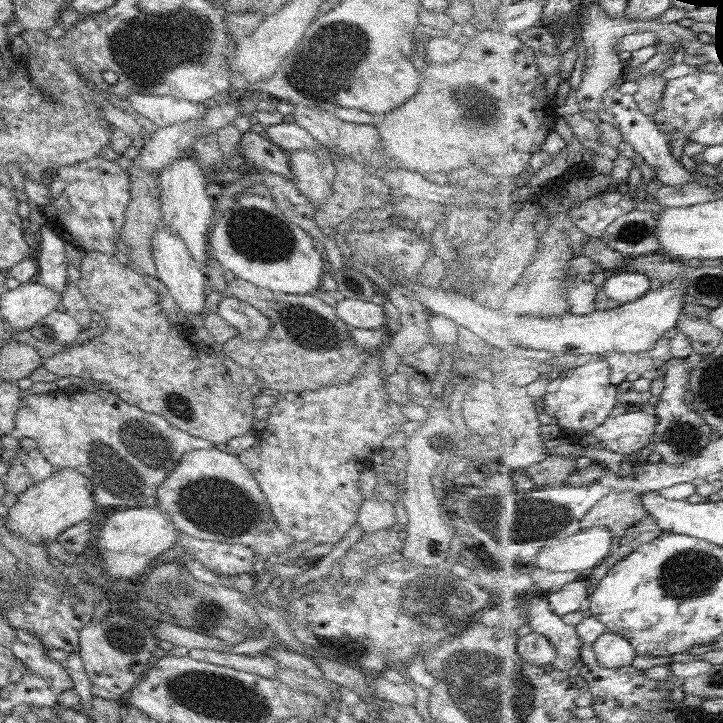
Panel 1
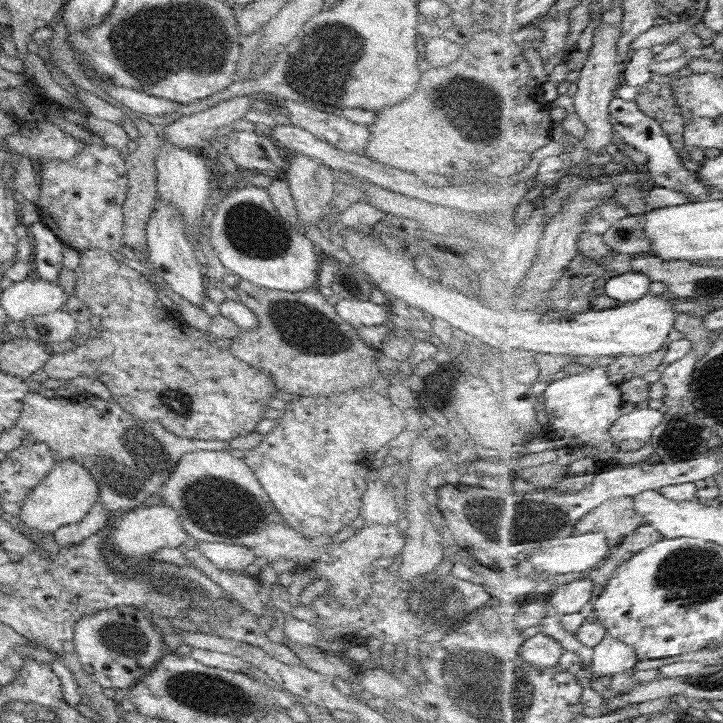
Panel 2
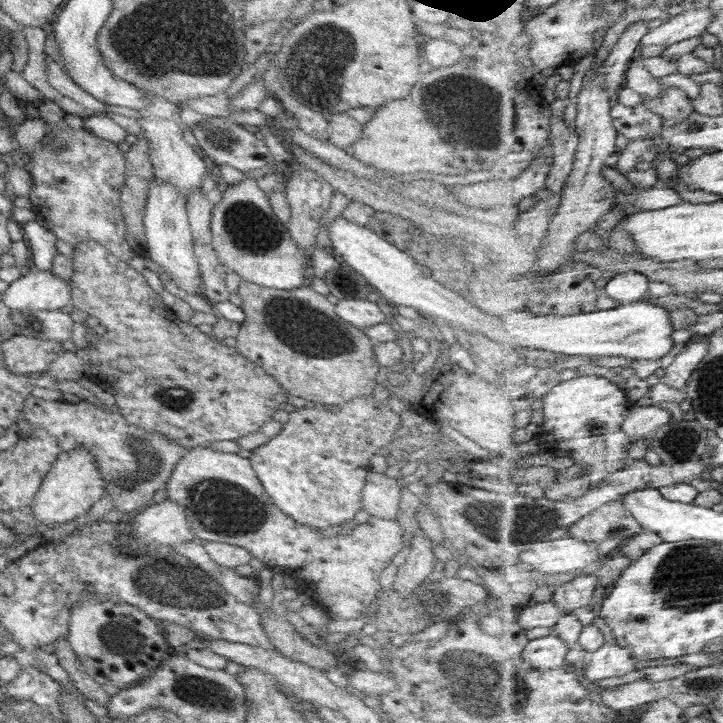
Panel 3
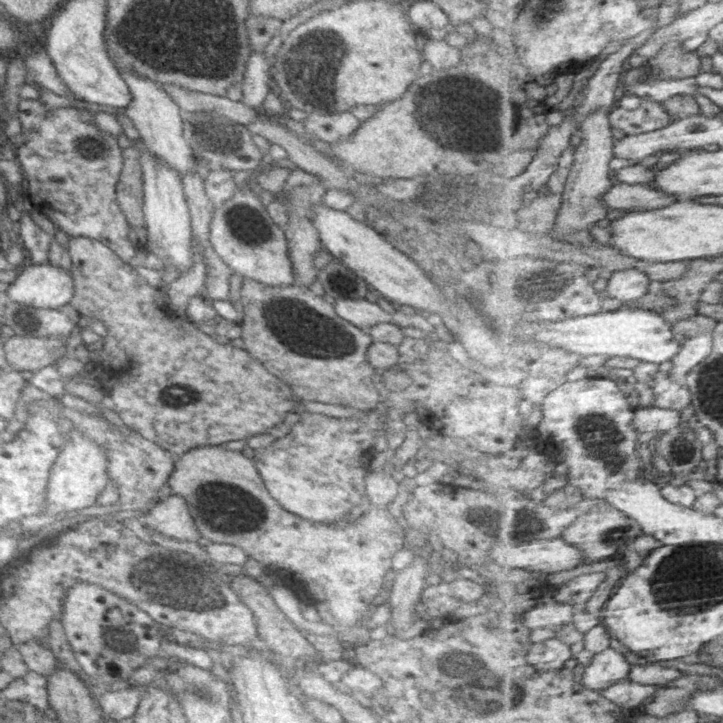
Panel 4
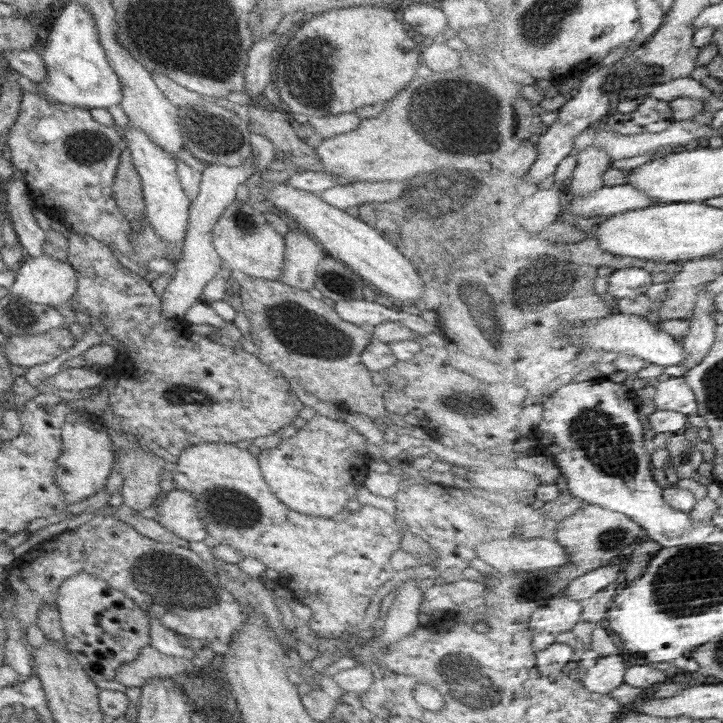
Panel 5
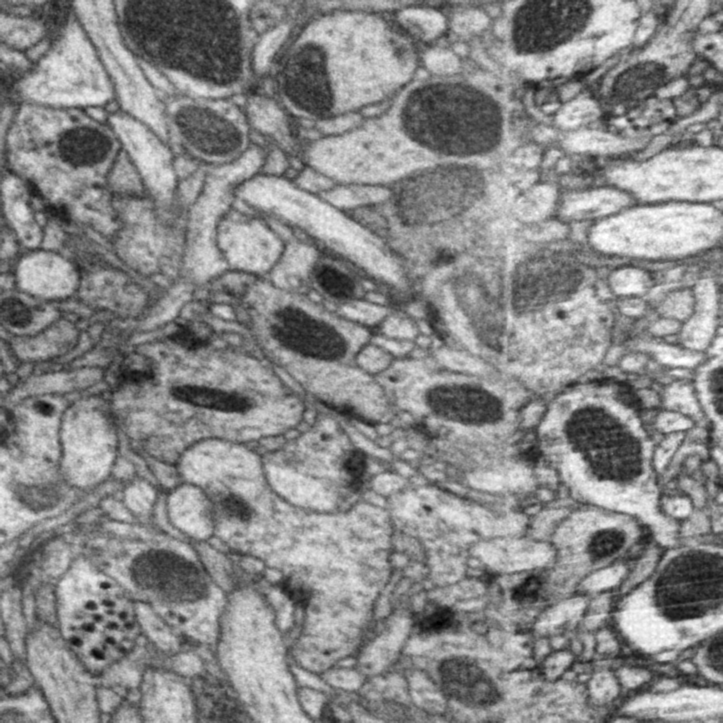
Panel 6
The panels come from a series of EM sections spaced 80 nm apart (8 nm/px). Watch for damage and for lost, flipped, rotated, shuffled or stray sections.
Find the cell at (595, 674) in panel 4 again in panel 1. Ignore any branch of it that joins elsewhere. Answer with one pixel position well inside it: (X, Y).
(613, 651)

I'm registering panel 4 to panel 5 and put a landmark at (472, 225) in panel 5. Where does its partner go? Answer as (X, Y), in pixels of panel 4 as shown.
(472, 225)

